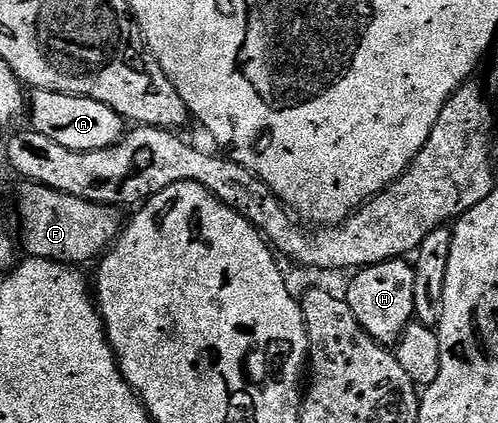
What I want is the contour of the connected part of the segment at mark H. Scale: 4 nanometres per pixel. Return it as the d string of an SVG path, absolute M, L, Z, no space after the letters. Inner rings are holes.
M407 258L391 259L378 265L359 268L348 283L346 298L350 309L354 309L354 317L358 317L358 325L362 325L362 329L366 329L366 333L370 333L370 337L374 337L374 341L383 347L395 348L402 333L415 320L415 272L415 266Z

